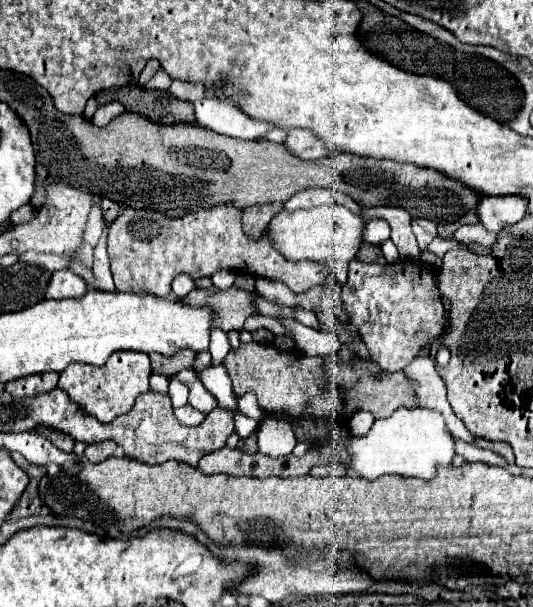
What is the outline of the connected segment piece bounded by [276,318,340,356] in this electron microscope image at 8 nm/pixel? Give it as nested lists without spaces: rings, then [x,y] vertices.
[[[276,319],[292,330],[292,338],[294,338],[298,350],[302,350],[308,356],[330,356],[330,354],[338,352],[338,348],[340,348],[340,342],[338,342],[338,338],[334,334],[318,332],[318,330],[308,328],[308,326],[302,326],[302,336],[300,336],[300,326],[298,326],[296,320]]]

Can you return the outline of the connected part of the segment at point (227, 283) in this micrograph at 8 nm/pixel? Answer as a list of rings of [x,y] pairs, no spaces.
[[[224,270],[224,272],[216,272],[216,274],[212,274],[210,280],[212,280],[212,284],[214,284],[216,288],[226,290],[226,288],[230,288],[230,286],[234,284],[234,274],[232,274],[230,270]]]

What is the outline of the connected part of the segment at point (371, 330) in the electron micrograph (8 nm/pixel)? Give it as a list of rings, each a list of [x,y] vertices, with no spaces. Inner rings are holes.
[[[352,260],[348,270],[348,282],[342,286],[342,302],[344,302],[344,310],[350,316],[350,324],[356,326],[366,348],[370,350],[372,360],[378,362],[378,366],[384,372],[404,370],[418,356],[418,352],[426,344],[434,342],[446,328],[446,312],[438,296],[432,268],[422,268],[422,266],[424,264],[410,262],[410,260],[398,260],[386,266]]]

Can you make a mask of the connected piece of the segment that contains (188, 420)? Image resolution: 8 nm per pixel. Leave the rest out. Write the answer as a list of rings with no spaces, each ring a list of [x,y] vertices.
[[[192,406],[174,408],[174,414],[176,414],[176,418],[178,418],[182,424],[186,424],[186,426],[198,426],[198,424],[202,424],[202,420],[206,418],[204,412],[200,412],[200,410],[192,408]]]

